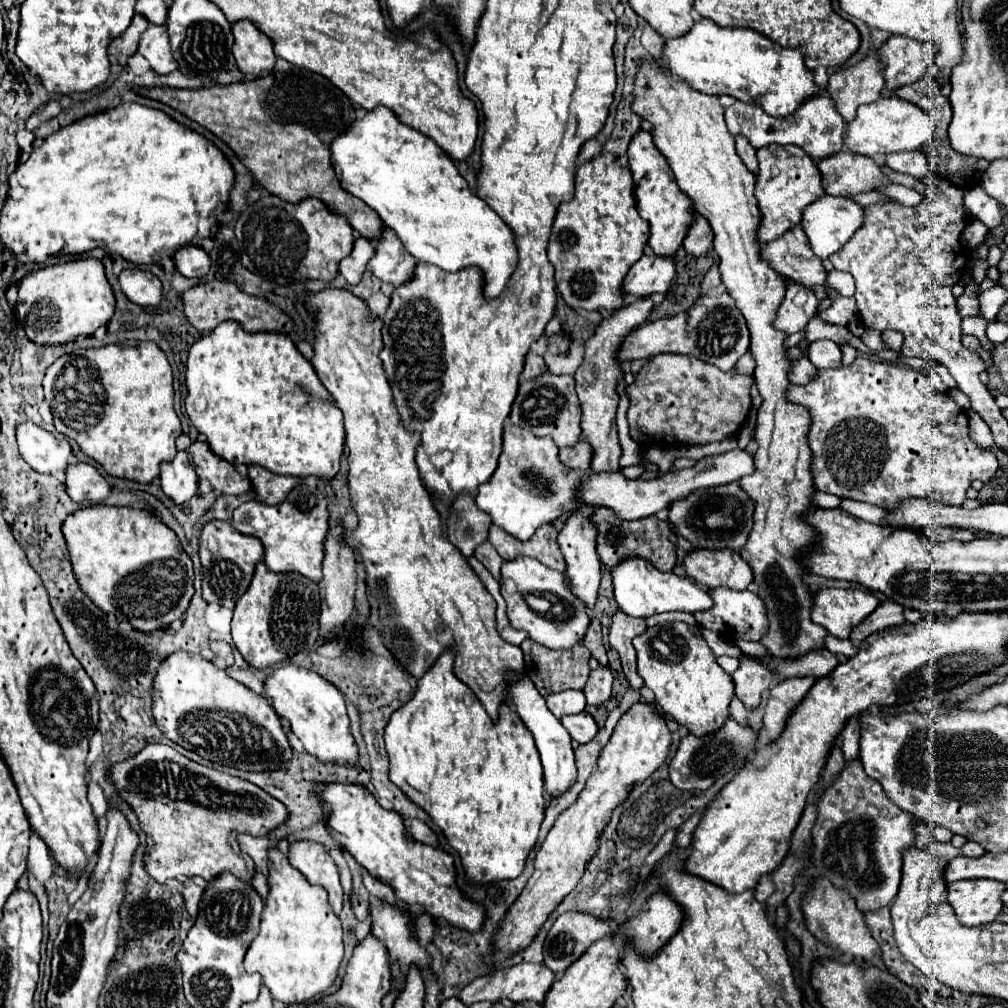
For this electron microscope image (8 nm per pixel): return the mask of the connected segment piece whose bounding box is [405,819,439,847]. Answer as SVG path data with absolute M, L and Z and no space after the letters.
M405 819L405 827L409 829L409 833L413 833L413 837L417 841L427 843L427 845L433 845L433 847L439 847L435 831L431 831L423 821L419 821L419 819Z

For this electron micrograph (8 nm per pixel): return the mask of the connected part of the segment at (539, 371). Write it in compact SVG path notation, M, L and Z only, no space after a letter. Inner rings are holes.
M527 353L527 361L525 361L525 369L523 369L521 377L523 377L525 381L529 381L529 379L535 379L535 377L543 375L545 371L547 371L547 367L545 367L543 357L539 357L539 355L535 355L535 353Z

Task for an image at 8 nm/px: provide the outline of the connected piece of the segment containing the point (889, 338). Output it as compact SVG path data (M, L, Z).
M883 331L883 341L887 343L889 349L899 351L901 343L903 343L903 335L899 331Z

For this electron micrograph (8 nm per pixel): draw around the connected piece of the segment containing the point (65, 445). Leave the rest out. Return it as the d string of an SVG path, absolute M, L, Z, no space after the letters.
M33 423L17 425L17 443L21 457L35 471L47 475L65 471L73 457L73 449L67 439L57 439Z

